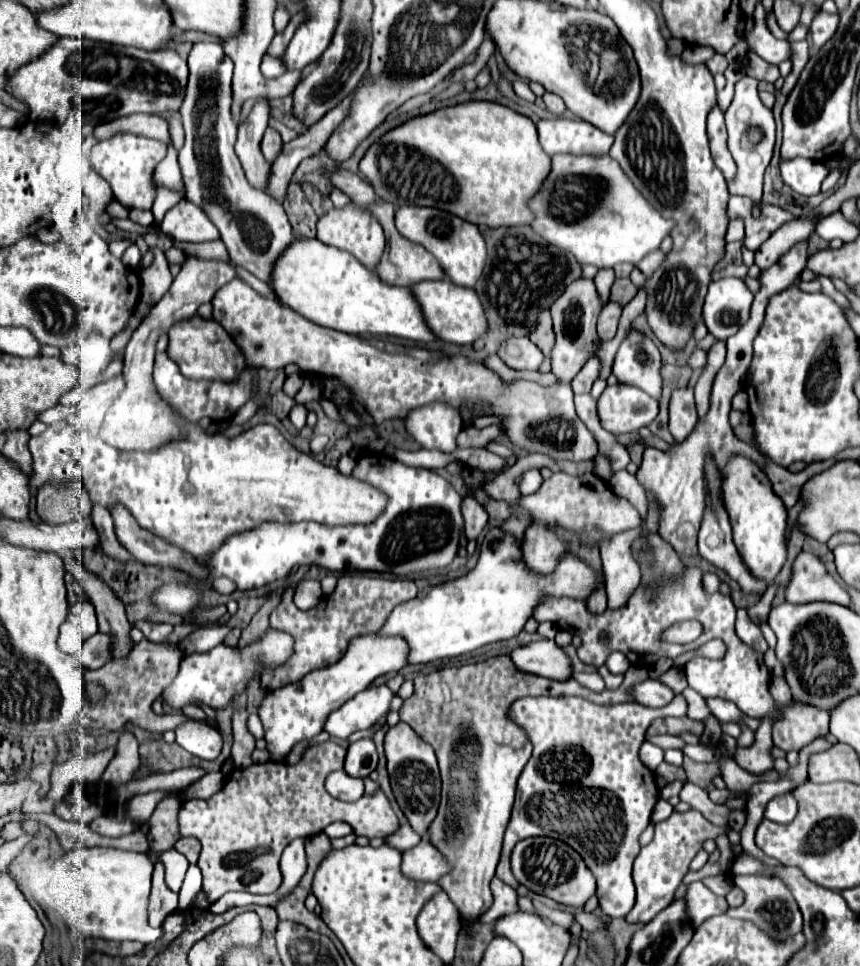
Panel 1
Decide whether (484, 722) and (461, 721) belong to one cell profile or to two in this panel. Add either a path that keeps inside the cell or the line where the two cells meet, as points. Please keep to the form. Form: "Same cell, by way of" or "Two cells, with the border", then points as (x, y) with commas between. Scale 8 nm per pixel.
Same cell, by way of (472, 726)

